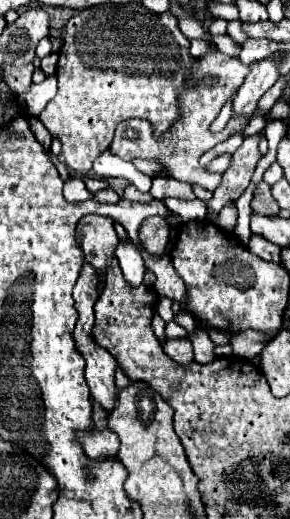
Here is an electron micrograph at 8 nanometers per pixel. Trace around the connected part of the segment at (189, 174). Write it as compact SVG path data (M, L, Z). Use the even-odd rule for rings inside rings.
M182 18L178 20L178 28L182 30L182 34L186 38L202 38L206 40L212 50L206 52L204 56L198 58L198 66L194 68L190 80L192 80L192 86L184 92L180 92L178 96L178 108L180 108L180 118L176 122L176 132L170 130L170 132L164 132L162 136L154 136L154 128L150 122L146 120L140 120L140 118L132 118L132 120L126 120L126 122L120 122L116 132L114 132L114 140L112 140L112 146L110 146L110 152L122 160L132 160L132 158L144 158L144 160L162 160L162 166L170 172L172 178L176 180L182 180L182 182L188 182L188 184L198 184L206 190L214 190L218 184L220 184L220 174L210 174L206 170L200 168L198 164L198 158L210 150L212 146L216 146L218 142L224 142L226 140L226 134L220 132L220 134L212 134L208 132L208 126L214 122L214 118L220 114L222 106L234 96L234 92L238 92L238 88L242 86L246 74L250 72L248 66L242 66L242 62L234 56L226 56L222 54L212 36L202 28L202 24L194 18ZM204 76L208 78L214 78L214 84L204 84Z

